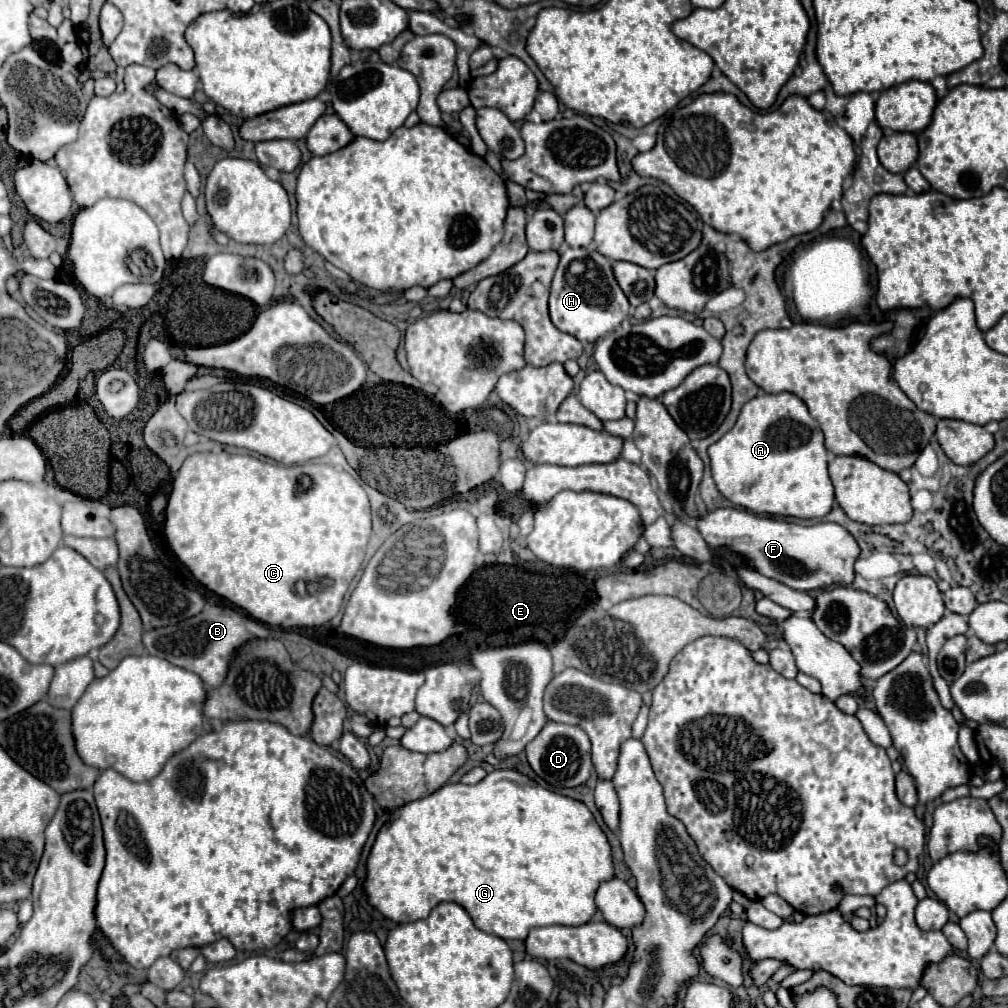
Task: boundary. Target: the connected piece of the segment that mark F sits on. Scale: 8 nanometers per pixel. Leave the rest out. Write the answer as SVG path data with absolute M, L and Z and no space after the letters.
M718 508L704 510L696 528L708 546L728 546L730 550L746 556L746 560L764 576L778 580L794 590L818 590L830 584L850 586L854 580L854 562L858 558L858 544L846 528L838 524L800 526L792 522L778 522L760 518L746 510Z

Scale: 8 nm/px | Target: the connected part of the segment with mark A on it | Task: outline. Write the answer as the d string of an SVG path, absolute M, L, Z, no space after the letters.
M780 392L780 394L758 394L754 400L746 402L740 410L740 416L736 420L736 424L732 426L730 432L726 432L718 442L714 442L710 448L708 448L708 456L710 456L710 468L712 468L712 478L716 482L716 488L722 492L722 496L726 500L730 500L732 504L736 506L742 506L754 514L760 514L760 516L792 516L792 518L822 518L826 516L832 506L834 506L834 486L828 478L828 470L826 470L826 464L828 464L828 450L824 448L824 436L822 436L822 430L818 428L816 420L810 416L806 404L792 392Z

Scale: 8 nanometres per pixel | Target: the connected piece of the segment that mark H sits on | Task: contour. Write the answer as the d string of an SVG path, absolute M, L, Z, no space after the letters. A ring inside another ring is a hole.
M568 248L560 256L550 290L550 318L558 330L572 334L580 342L596 342L600 336L612 332L628 316L628 312L630 302L620 290L606 256L600 252L588 252L584 248ZM572 260L586 262L586 272L582 276L572 276L568 272L568 264Z

